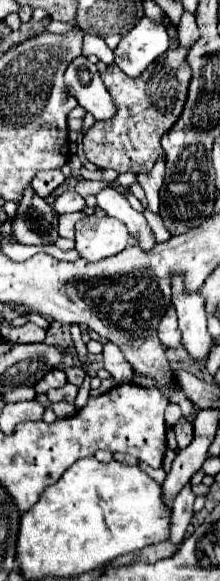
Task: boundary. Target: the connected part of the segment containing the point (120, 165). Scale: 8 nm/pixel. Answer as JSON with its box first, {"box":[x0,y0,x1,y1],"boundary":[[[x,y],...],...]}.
{"box":[83,48,191,174],"boundary":[[[185,48],[167,50],[139,78],[123,74],[115,64],[107,66],[107,70],[101,74],[101,80],[111,92],[117,112],[115,118],[107,122],[95,122],[83,134],[85,156],[89,162],[93,162],[97,168],[113,168],[117,172],[143,174],[153,168],[157,158],[165,156],[161,148],[161,136],[171,128],[171,124],[177,122],[187,98],[191,70],[185,58]]]}

